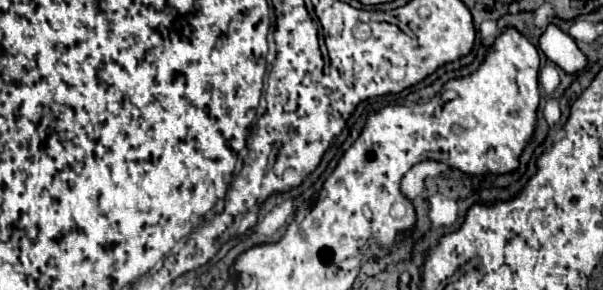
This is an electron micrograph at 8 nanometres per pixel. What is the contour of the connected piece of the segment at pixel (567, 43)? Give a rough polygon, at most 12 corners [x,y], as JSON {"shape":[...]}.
{"shape":[[556,24],[538,44],[568,74],[586,66],[576,42]]}

